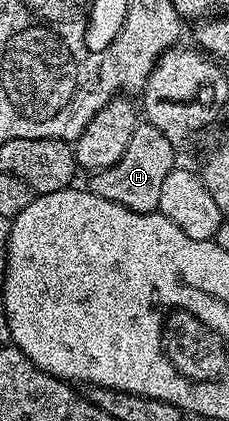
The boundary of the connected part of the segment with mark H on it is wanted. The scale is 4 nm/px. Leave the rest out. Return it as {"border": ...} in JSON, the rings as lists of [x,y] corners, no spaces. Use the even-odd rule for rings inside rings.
{"border":[[[139,123],[135,127],[135,135],[131,135],[131,143],[127,143],[127,151],[123,151],[119,163],[106,169],[99,169],[88,174],[87,188],[90,193],[99,195],[99,199],[107,199],[111,203],[119,203],[136,213],[155,213],[159,207],[159,194],[167,175],[175,167],[173,161],[174,142],[159,131],[159,127],[148,123]]]}

